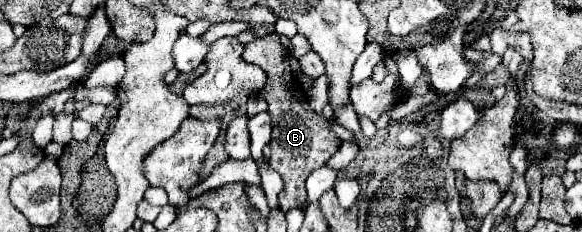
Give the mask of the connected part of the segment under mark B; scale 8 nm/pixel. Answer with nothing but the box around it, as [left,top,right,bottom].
[243,33,341,213]

